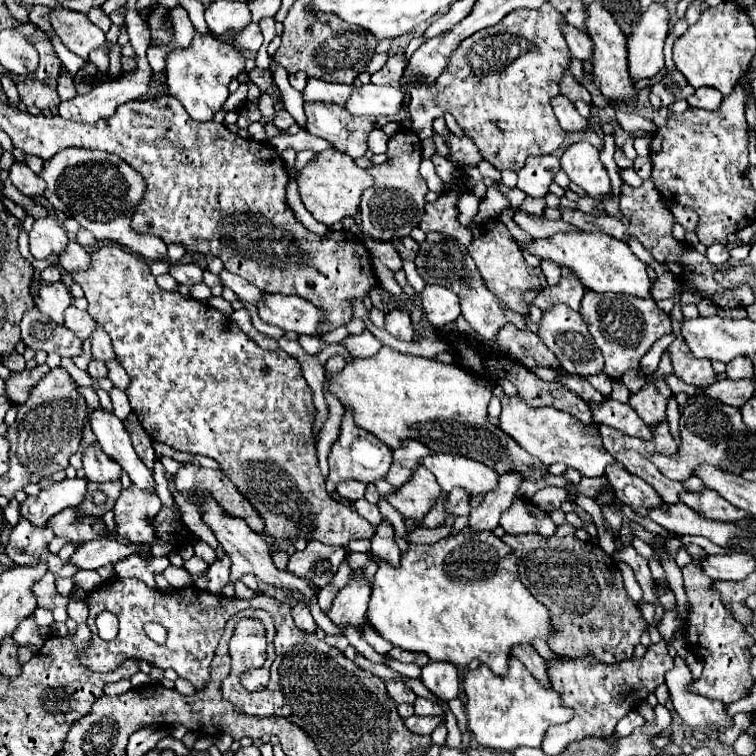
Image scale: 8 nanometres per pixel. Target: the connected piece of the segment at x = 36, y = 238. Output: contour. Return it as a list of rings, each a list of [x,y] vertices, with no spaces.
[[[54,215],[34,221],[34,227],[30,231],[30,253],[36,259],[48,261],[52,255],[56,255],[56,261],[50,263],[50,267],[58,267],[60,255],[66,251],[66,245],[68,245],[68,235],[60,227]]]

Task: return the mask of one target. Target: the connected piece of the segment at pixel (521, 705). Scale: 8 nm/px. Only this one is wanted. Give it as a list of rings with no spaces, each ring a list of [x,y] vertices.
[[[516,657],[510,659],[510,671],[506,677],[494,675],[486,665],[468,671],[464,679],[464,691],[468,697],[468,727],[474,733],[476,741],[488,749],[514,751],[524,745],[540,747],[548,727],[566,723],[574,715],[570,707],[562,705],[560,695],[550,687],[538,685],[538,681]]]

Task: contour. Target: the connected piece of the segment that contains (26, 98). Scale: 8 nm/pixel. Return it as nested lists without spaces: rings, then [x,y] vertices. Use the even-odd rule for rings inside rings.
[[[24,79],[16,87],[26,107],[36,107],[40,111],[46,111],[46,109],[54,109],[60,105],[61,100],[56,90],[39,80]]]

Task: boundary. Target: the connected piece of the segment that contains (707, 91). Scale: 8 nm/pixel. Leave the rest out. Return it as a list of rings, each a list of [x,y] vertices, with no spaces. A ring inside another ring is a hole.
[[[702,87],[702,89],[696,89],[696,93],[688,99],[688,103],[690,103],[690,107],[718,111],[718,105],[722,103],[722,93],[714,87]]]

